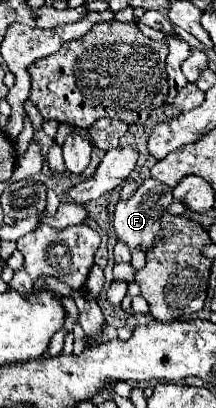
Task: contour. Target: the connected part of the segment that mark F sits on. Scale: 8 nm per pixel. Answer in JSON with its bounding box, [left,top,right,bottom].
[114,178,172,250]

